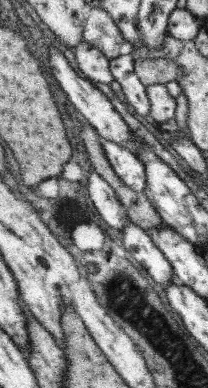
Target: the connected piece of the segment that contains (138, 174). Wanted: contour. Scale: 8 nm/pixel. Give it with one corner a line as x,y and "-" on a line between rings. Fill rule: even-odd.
106,139
102,147
114,172
124,184
136,192
144,193
146,173
143,162
133,152
114,141

